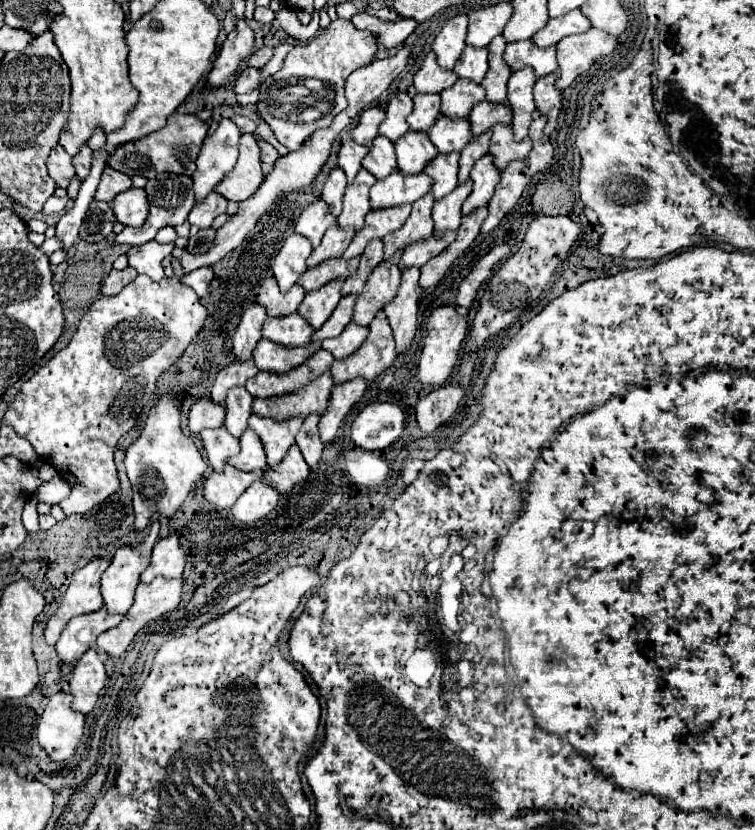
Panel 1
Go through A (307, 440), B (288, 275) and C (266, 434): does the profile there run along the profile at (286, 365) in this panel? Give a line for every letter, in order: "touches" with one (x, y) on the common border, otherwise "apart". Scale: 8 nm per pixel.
A: apart
B: apart
C: apart

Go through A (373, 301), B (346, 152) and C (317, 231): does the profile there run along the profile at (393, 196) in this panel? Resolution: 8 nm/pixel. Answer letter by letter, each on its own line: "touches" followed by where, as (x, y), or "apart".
A: apart
B: apart
C: apart

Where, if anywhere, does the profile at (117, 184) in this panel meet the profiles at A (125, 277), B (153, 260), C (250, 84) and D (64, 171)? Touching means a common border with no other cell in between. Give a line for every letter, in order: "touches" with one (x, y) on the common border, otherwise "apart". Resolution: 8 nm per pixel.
A: apart
B: apart
C: apart
D: apart

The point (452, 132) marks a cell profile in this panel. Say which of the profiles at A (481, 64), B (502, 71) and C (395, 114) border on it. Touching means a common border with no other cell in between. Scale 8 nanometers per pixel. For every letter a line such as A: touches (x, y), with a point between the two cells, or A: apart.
A: apart
B: apart
C: apart

